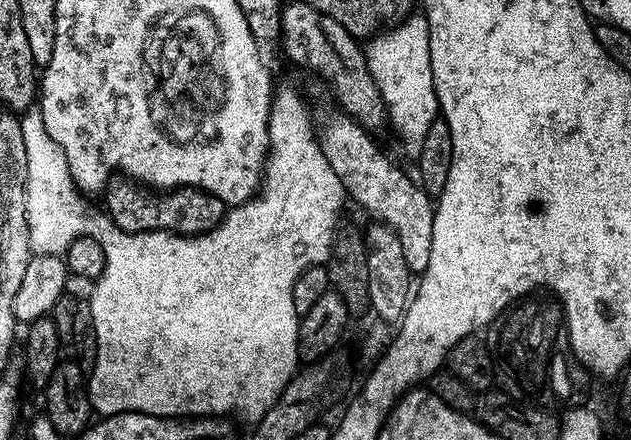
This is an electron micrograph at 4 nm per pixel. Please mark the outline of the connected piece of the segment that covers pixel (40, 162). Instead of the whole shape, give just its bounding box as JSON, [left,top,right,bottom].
[22,87,348,421]

